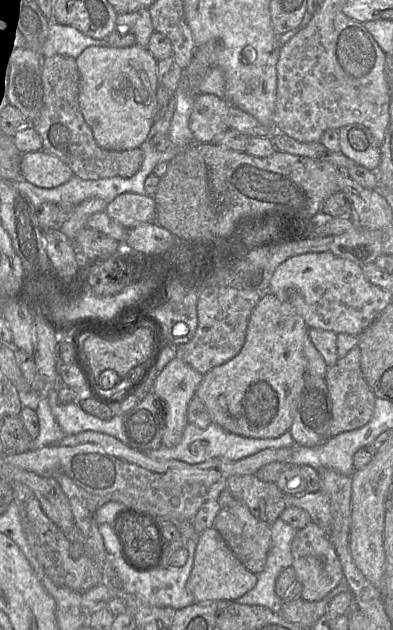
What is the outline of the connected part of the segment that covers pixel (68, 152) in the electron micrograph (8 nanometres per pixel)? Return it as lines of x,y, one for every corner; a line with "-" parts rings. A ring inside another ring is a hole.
66,55
46,57
43,70
43,107
34,129
42,138
43,151
65,163
74,176
83,180
134,176
143,161
141,148
108,151
95,141
79,106
80,75
76,59

